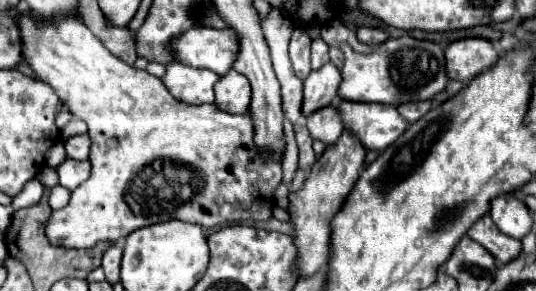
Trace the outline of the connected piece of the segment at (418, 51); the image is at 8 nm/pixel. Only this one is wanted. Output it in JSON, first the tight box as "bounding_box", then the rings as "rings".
{"bounding_box":[321,20,448,105],"rings":[[[338,20],[326,23],[321,29],[321,38],[334,47],[340,47],[344,51],[344,67],[342,67],[342,83],[338,89],[338,95],[342,99],[350,99],[350,101],[368,101],[368,103],[392,103],[392,105],[400,105],[400,103],[416,103],[416,101],[426,101],[432,99],[436,93],[446,89],[448,83],[448,75],[446,75],[446,67],[444,67],[444,49],[438,43],[432,41],[420,41],[414,37],[398,37],[398,39],[388,39],[382,45],[376,47],[364,47],[358,39],[356,33],[352,29],[348,29],[346,25],[342,25]]]}

